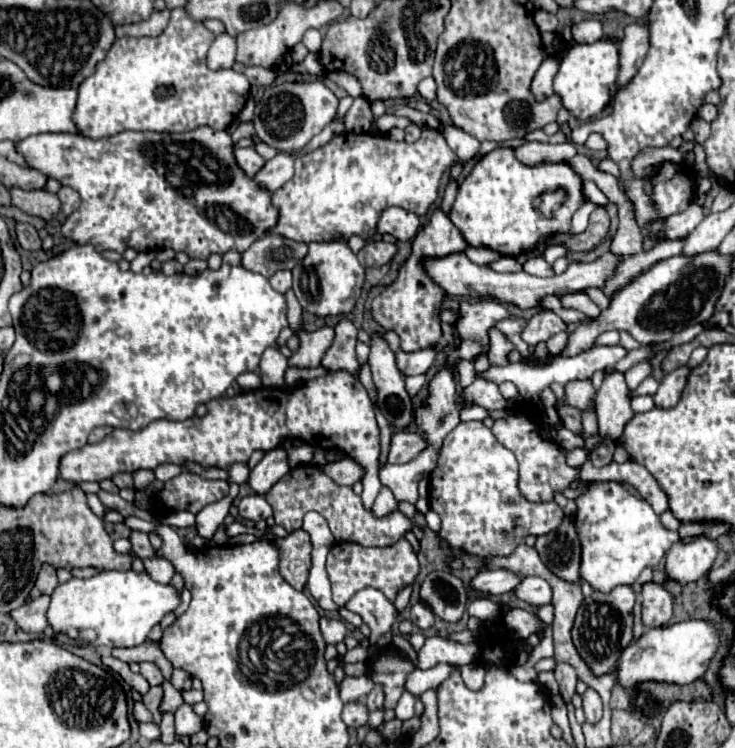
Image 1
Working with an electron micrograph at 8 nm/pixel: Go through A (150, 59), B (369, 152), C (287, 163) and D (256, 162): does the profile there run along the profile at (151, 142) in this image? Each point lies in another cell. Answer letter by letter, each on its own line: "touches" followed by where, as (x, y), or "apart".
A: touches (151, 131)
B: touches (276, 210)
C: touches (259, 186)
D: touches (239, 165)

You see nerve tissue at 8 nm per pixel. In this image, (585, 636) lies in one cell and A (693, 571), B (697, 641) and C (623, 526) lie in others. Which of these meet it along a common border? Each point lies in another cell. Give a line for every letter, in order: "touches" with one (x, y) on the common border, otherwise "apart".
A: apart
B: touches (620, 654)
C: touches (612, 589)

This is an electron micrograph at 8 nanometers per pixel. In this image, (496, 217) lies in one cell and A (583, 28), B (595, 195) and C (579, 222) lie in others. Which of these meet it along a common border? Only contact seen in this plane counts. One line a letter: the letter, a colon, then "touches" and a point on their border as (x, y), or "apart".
A: apart
B: touches (583, 192)
C: touches (573, 214)

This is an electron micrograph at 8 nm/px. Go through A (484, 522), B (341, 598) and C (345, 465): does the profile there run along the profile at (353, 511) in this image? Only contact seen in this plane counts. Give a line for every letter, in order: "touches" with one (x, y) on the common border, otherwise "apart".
A: apart
B: touches (368, 546)
C: touches (332, 479)

